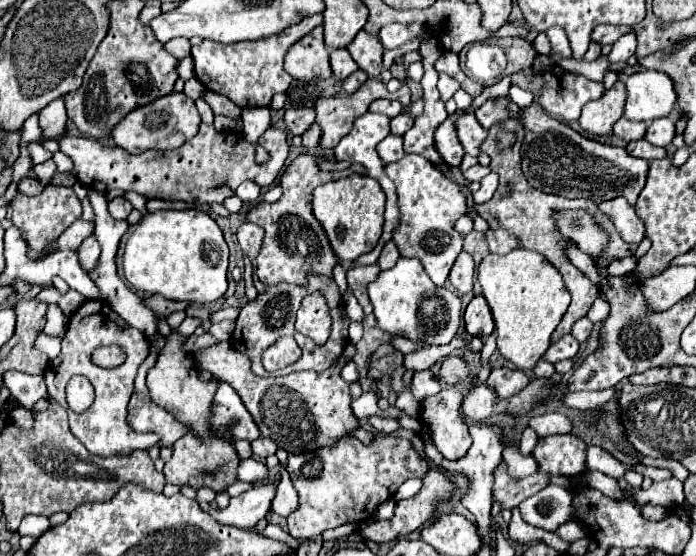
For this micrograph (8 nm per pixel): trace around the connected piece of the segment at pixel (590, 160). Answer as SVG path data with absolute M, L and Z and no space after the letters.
M537 103L523 109L521 123L525 125L525 141L521 147L523 175L531 187L543 193L557 193L567 199L583 197L595 203L623 195L635 205L647 181L649 161L631 157L623 147L603 145L579 135L571 127L549 117Z

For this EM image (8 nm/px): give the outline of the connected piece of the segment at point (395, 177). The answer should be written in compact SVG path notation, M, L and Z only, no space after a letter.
M405 155L385 167L387 177L395 183L401 209L401 225L393 233L401 257L417 257L437 287L443 287L447 275L463 251L463 237L453 229L453 221L467 211L463 191L445 179L441 171L421 155Z

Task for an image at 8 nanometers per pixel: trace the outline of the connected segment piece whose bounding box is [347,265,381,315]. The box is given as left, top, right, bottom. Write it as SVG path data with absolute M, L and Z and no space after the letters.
M365 265L365 267L353 267L347 271L347 281L349 281L349 289L353 291L353 295L357 297L359 305L363 307L363 313L369 315L373 313L373 307L369 303L367 297L367 285L371 281L377 279L377 275L381 273L381 269L377 265Z

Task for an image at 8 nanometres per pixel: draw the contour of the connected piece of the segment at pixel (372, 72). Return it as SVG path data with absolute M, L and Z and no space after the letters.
M363 29L355 35L355 41L349 43L347 51L351 53L353 61L363 69L369 77L379 77L383 69L383 45L375 35L365 33Z

